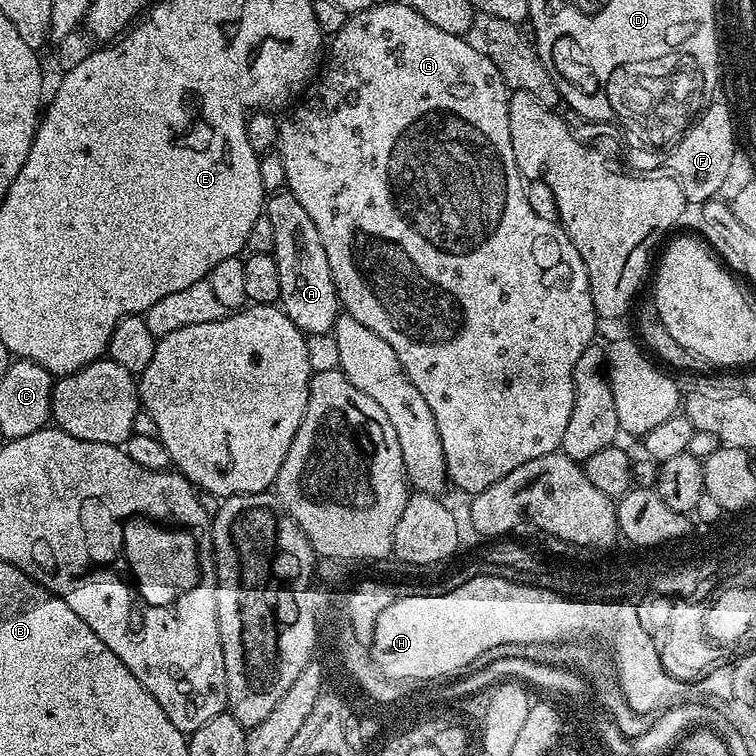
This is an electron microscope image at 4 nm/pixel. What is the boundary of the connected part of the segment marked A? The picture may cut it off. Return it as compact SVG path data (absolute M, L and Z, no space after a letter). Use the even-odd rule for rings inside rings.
M287 190L273 192L267 197L263 215L268 216L274 226L274 250L271 254L278 262L278 283L282 285L279 307L284 309L290 322L309 337L331 333L336 319L342 314L342 305L318 226L314 226L310 214L306 214L302 202Z

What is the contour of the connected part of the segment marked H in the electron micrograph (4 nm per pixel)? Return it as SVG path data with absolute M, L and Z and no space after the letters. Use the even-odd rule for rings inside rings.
M474 577L471 583L458 586L454 590L450 590L446 594L417 594L414 597L398 598L396 602L392 602L390 606L387 606L386 610L382 610L378 614L380 618L380 631L375 631L375 637L378 638L378 659L381 666L390 666L390 670L395 675L408 675L414 677L422 677L423 679L434 679L439 681L442 676L452 676L455 672L463 670L467 664L475 665L480 654L484 654L486 650L495 648L497 650L507 649L515 640L565 640L568 634L572 636L581 636L585 632L606 632L610 638L610 643L615 646L615 653L612 655L620 663L622 674L624 675L624 689L623 692L627 692L628 698L636 703L636 708L652 708L655 700L664 700L666 697L666 690L670 685L660 677L660 671L658 666L654 666L656 661L655 655L646 646L646 637L643 634L638 634L638 626L636 620L632 617L632 609L630 609L630 603L625 602L623 599L608 600L601 598L593 598L594 600L586 601L581 608L579 608L577 599L574 599L571 595L561 594L554 592L548 588L537 586L534 583L517 582L515 579L508 579L506 577Z

